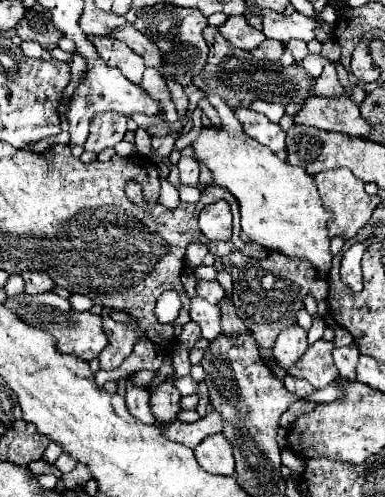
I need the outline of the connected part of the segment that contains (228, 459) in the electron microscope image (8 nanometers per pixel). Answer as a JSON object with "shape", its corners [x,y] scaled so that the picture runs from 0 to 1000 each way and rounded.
{"shape":[[[579,873],[538,877],[512,901],[506,922],[517,938],[548,954],[584,954],[600,958],[610,950],[610,926],[605,926],[605,897],[590,889]]]}

